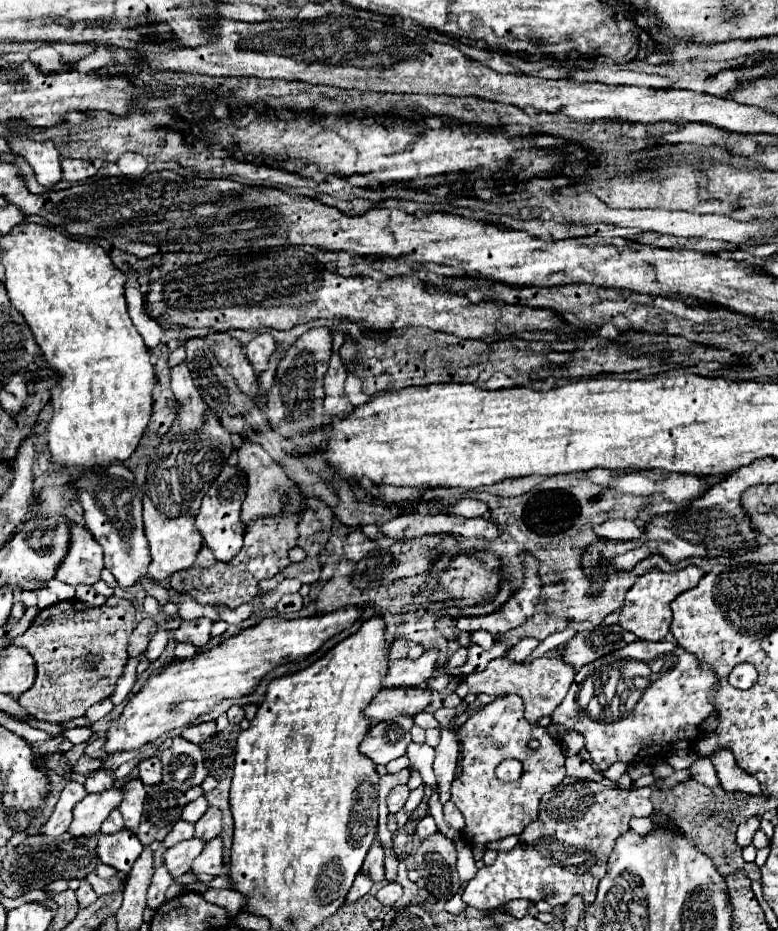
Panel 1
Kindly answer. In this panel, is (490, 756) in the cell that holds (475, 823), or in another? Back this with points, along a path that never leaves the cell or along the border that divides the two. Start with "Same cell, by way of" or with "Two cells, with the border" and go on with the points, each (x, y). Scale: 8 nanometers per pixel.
Same cell, by way of (480, 801), (480, 790), (488, 777)

